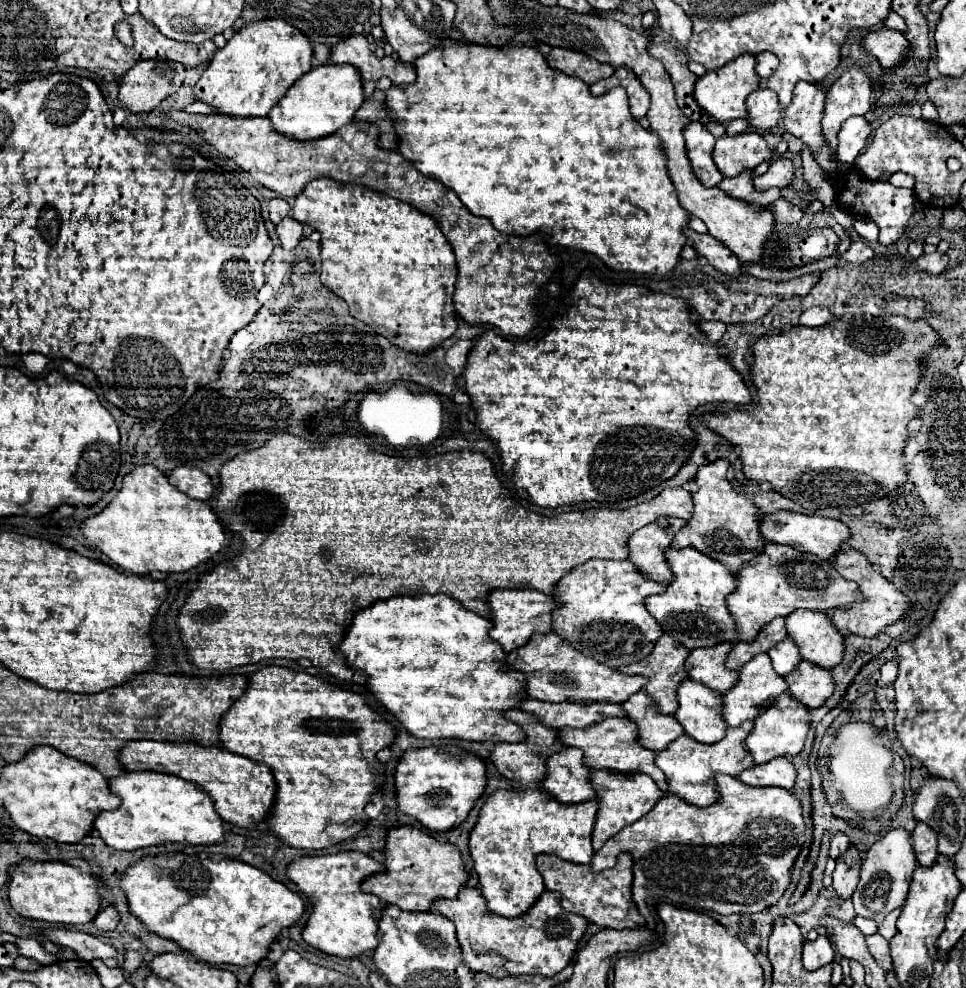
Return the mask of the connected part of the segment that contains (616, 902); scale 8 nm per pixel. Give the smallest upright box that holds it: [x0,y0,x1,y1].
[538,855,644,929]

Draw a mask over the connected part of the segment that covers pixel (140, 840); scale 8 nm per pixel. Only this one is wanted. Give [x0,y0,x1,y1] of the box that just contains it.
[94,771,224,851]

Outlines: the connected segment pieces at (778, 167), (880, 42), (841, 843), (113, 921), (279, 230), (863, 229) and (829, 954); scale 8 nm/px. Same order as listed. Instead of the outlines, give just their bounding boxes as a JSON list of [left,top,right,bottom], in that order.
[[754,157,794,189],[862,29,910,67],[830,833,850,859],[94,905,120,931],[276,217,302,249],[854,219,878,241],[802,935,834,971]]

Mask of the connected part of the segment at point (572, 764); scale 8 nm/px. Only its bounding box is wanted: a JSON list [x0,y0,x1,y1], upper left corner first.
[542,747,596,803]

